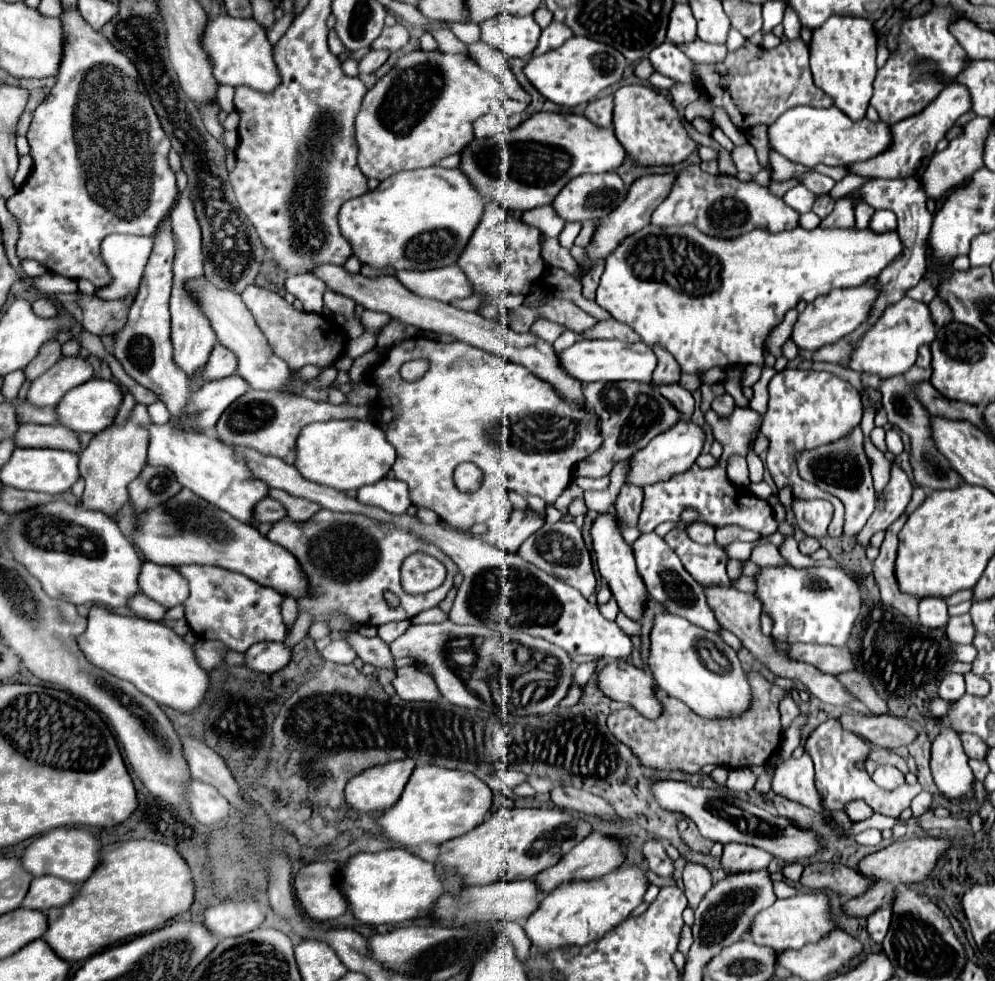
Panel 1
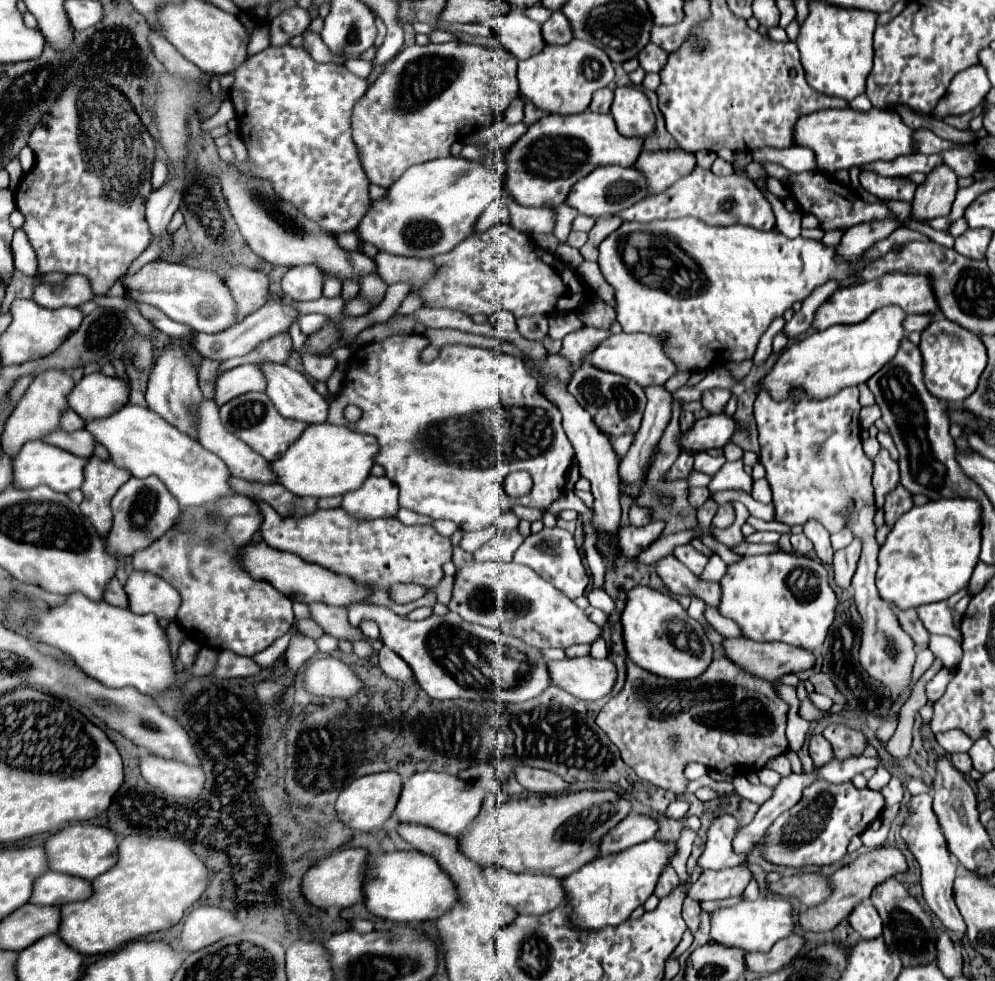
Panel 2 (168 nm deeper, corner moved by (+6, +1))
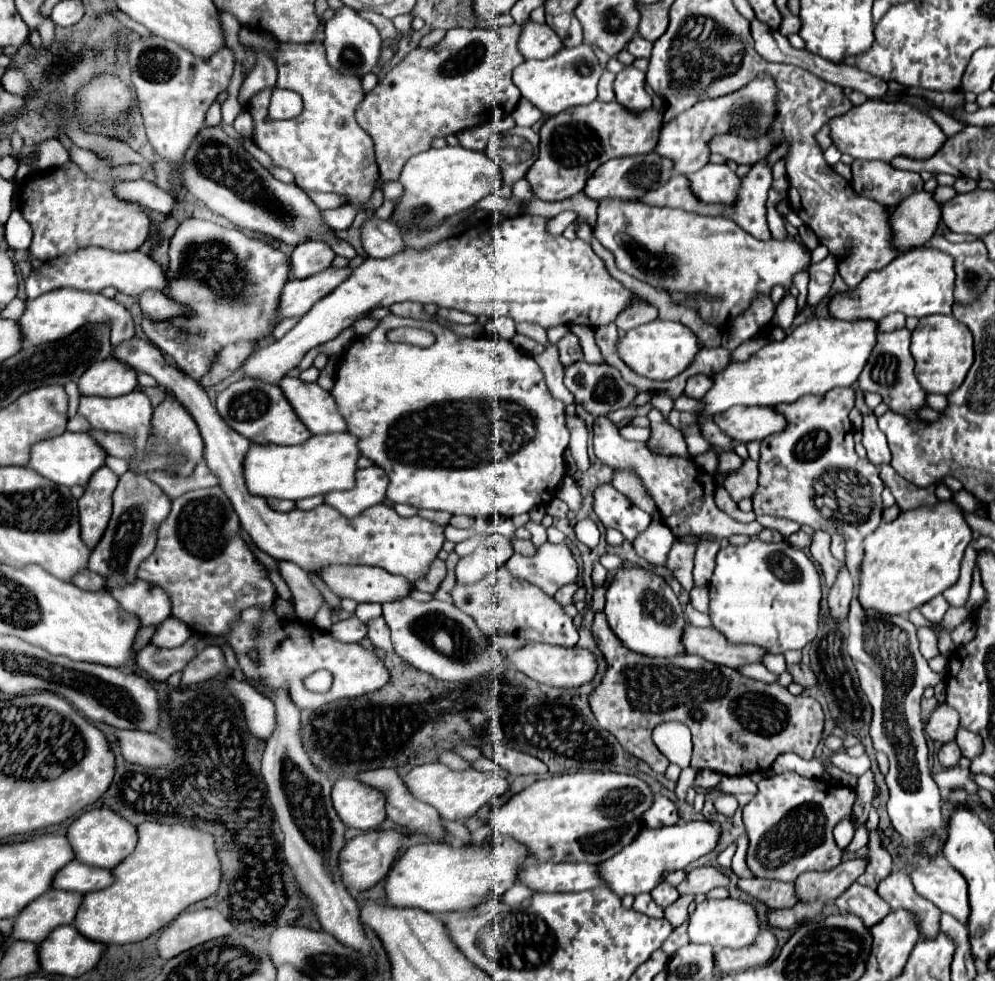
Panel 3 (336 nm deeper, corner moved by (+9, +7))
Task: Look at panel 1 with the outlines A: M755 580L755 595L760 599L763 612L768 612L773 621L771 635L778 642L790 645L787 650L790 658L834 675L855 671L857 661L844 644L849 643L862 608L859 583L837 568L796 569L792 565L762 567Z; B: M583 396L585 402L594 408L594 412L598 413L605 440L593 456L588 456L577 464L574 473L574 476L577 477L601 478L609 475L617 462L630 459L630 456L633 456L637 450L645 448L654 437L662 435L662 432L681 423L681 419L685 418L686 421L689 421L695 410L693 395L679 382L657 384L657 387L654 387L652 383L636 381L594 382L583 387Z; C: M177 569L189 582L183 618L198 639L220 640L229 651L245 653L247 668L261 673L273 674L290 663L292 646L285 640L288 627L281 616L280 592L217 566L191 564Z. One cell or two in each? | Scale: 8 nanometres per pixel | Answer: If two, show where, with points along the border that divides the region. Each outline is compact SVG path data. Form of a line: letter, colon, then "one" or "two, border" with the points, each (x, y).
A: two, border (790, 645), (794, 642), (801, 642), (816, 644), (834, 643), (837, 646), (843, 646)
B: two, border (657, 387), (670, 402), (684, 417)
C: two, border (284, 640), (257, 641), (245, 653)

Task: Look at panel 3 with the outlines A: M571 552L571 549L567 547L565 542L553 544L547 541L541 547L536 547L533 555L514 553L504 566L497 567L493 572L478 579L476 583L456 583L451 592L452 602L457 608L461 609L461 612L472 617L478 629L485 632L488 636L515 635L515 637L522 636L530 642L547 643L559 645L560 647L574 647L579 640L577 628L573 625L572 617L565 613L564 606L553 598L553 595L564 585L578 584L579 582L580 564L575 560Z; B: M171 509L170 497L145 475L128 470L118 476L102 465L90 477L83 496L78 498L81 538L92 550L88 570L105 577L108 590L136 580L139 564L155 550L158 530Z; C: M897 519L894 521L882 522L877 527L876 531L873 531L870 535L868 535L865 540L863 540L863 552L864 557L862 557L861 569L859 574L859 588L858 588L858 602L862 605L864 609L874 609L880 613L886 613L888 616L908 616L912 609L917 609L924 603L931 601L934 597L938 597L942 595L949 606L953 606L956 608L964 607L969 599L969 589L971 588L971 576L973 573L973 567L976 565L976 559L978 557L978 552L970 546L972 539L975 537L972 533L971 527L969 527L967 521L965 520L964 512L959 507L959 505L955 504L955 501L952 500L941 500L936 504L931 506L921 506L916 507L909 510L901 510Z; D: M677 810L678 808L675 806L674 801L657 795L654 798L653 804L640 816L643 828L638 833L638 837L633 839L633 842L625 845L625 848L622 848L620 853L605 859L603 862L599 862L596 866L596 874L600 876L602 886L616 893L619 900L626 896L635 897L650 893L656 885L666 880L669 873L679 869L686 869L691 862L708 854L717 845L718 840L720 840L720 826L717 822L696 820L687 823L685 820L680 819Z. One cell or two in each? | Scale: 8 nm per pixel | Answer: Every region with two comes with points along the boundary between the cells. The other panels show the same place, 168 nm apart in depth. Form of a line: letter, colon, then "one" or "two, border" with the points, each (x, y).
A: two, border (503, 566), (512, 575), (534, 583), (552, 596)
B: two, border (119, 476), (111, 494), (110, 517), (103, 534), (91, 549)
C: two, border (969, 546), (964, 550), (957, 580), (942, 594)
D: two, border (680, 821), (657, 828), (643, 828)

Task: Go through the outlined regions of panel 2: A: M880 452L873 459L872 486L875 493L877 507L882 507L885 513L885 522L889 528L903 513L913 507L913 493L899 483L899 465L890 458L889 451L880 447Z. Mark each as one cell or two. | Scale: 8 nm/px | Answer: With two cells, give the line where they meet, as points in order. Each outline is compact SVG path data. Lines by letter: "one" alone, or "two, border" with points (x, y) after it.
A: two, border (898, 483), (884, 496), (882, 506)

